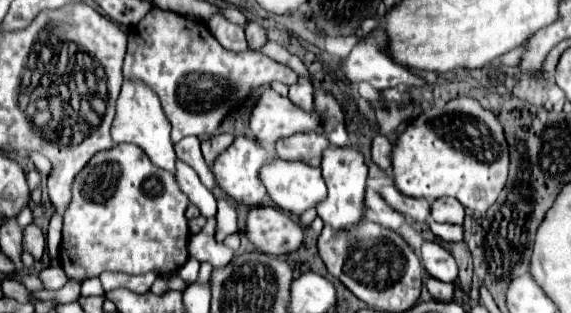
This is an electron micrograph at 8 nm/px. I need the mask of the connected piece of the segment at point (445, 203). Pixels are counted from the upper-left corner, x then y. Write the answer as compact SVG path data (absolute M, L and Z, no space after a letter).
M441 197L431 203L431 219L437 223L463 223L465 209L455 197Z

